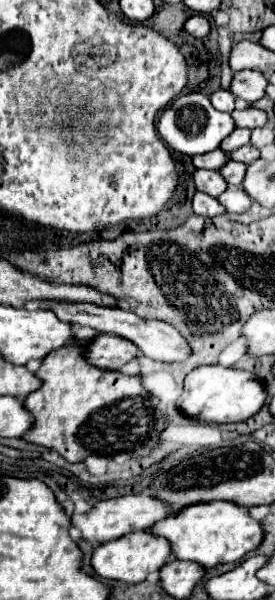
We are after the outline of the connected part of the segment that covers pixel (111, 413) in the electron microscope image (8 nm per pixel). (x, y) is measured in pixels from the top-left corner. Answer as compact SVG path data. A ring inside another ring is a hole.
M80 341L68 343L64 345L64 349L56 349L56 353L44 357L42 365L34 375L42 381L42 387L24 399L24 407L34 417L34 427L24 433L24 441L52 449L70 463L80 463L86 459L86 455L92 453L108 459L112 459L116 453L126 453L128 457L138 459L146 457L152 449L156 449L166 415L158 407L148 405L150 397L142 395L140 377L122 375L118 371L104 371L88 365L84 361L84 349Z

